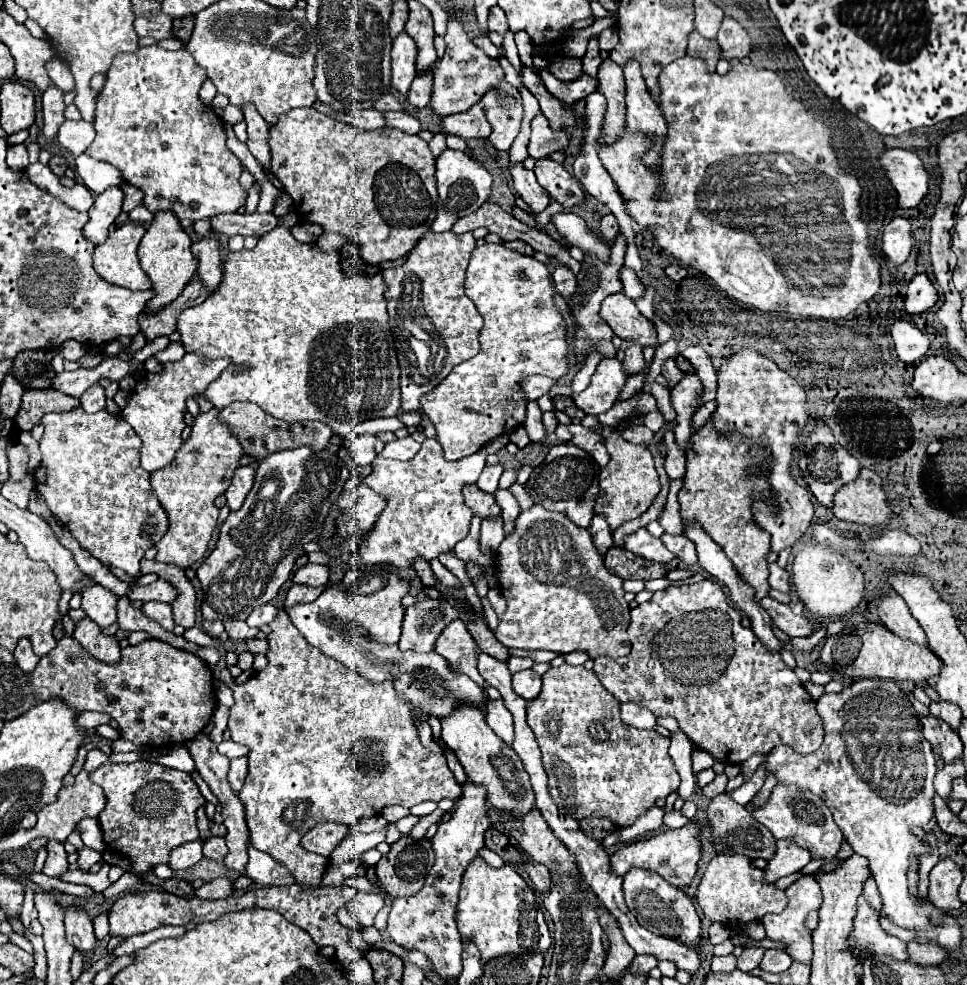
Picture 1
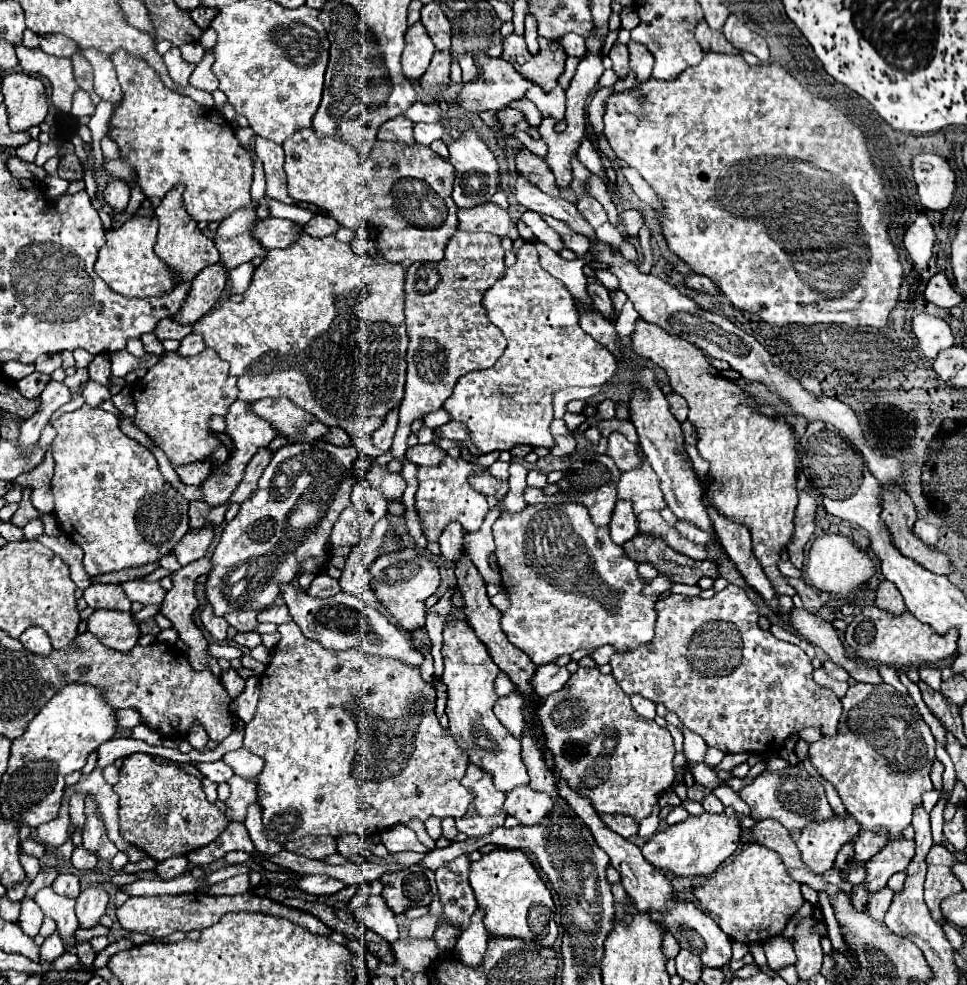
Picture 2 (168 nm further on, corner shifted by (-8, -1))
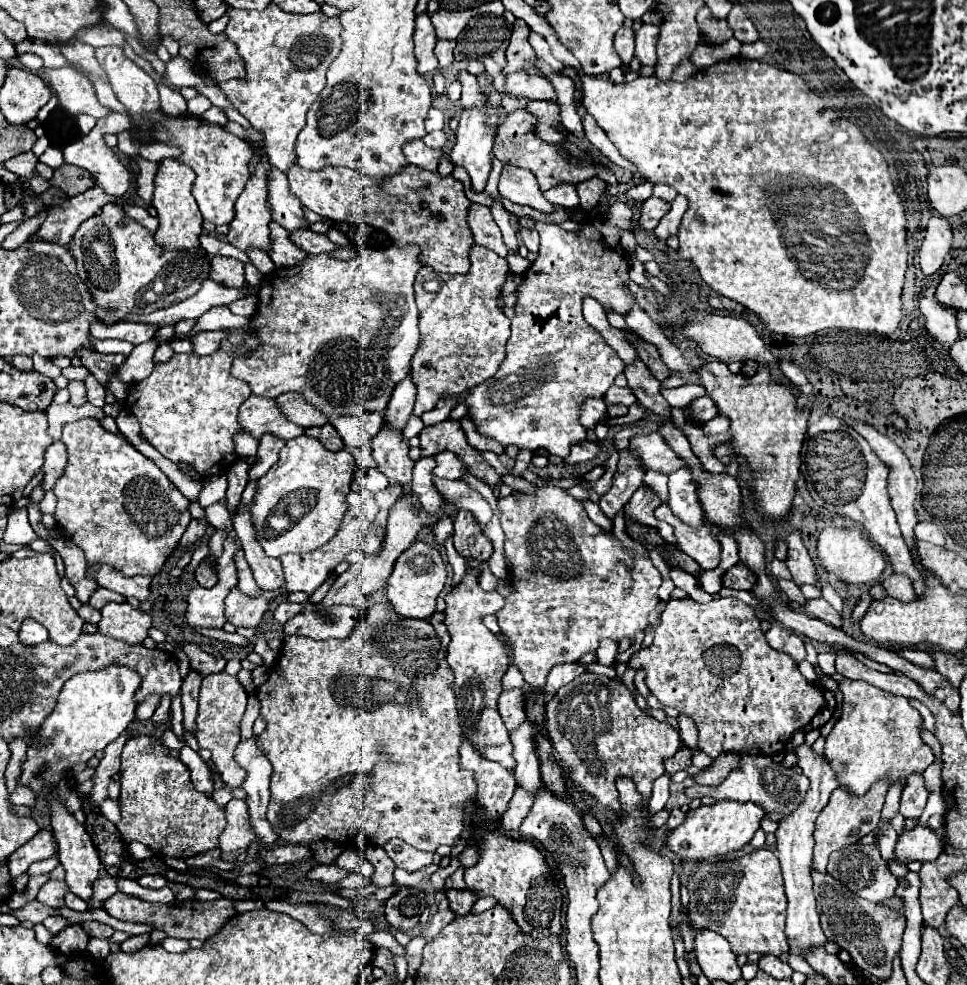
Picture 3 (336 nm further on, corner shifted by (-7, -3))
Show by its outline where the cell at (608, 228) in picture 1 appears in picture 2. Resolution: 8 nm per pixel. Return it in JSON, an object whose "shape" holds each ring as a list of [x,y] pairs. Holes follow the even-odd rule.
{"shape":[[[623,211],[621,213],[621,223],[623,223],[623,229],[625,229],[625,235],[627,237],[637,237],[639,229],[643,227],[643,217],[639,211]]]}

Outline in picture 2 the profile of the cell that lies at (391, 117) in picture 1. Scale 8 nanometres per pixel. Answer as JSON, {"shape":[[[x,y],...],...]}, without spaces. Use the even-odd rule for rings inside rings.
{"shape":[[[415,123],[413,125],[415,141],[421,145],[431,145],[435,139],[441,139],[443,131],[445,129],[441,123]]]}

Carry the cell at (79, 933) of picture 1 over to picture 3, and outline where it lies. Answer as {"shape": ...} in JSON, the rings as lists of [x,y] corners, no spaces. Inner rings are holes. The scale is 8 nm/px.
{"shape":[[[110,875],[96,879],[92,889],[94,889],[94,897],[92,897],[92,907],[94,907],[94,909],[96,909],[96,907],[102,907],[104,899],[108,899],[110,895],[114,895],[114,893],[118,891],[118,887],[116,887],[116,879],[110,877]]]}

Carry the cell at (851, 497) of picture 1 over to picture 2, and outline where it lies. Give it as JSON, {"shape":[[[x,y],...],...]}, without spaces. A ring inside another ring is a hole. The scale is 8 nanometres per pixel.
{"shape":[[[881,487],[881,521],[891,533],[893,545],[905,557],[911,557],[925,569],[931,569],[939,575],[947,575],[951,571],[951,563],[943,553],[929,549],[921,543],[919,537],[913,535],[911,529],[915,523],[915,507],[911,497],[903,489]]]}

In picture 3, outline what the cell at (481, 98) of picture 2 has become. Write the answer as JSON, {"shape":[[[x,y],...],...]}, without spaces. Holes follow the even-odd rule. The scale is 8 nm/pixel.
{"shape":[[[518,71],[506,75],[506,91],[512,97],[530,97],[530,99],[556,99],[554,85],[540,73]]]}

